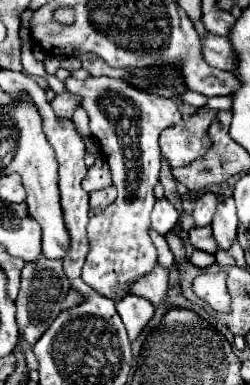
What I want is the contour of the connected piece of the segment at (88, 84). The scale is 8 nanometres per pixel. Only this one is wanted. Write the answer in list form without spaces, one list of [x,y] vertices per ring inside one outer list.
[[[88,78],[82,82],[80,80],[66,80],[64,86],[72,94],[82,96],[82,108],[90,116],[92,136],[100,144],[100,152],[106,158],[106,162],[110,164],[112,182],[118,190],[118,198],[114,200],[114,204],[110,204],[100,214],[92,216],[88,222],[90,254],[88,254],[86,264],[82,268],[82,280],[88,286],[92,286],[96,292],[100,292],[112,300],[120,300],[128,294],[128,282],[138,280],[140,276],[144,276],[144,272],[148,272],[148,268],[152,268],[152,264],[156,264],[156,248],[148,236],[148,228],[150,228],[150,212],[152,212],[152,206],[156,202],[152,188],[158,182],[158,172],[160,172],[158,136],[164,128],[172,126],[182,116],[174,104],[174,100],[152,96],[148,92],[140,92],[140,90],[124,84],[122,80],[114,80],[114,78]]]

